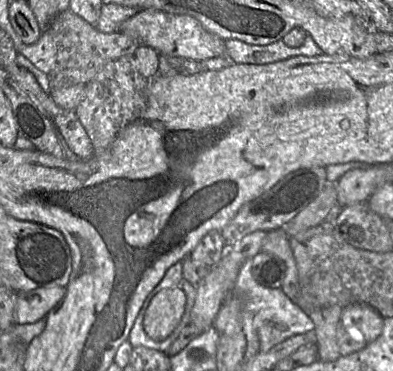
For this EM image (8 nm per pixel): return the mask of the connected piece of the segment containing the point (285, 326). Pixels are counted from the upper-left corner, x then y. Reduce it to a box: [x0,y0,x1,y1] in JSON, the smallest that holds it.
[232,259,314,352]

